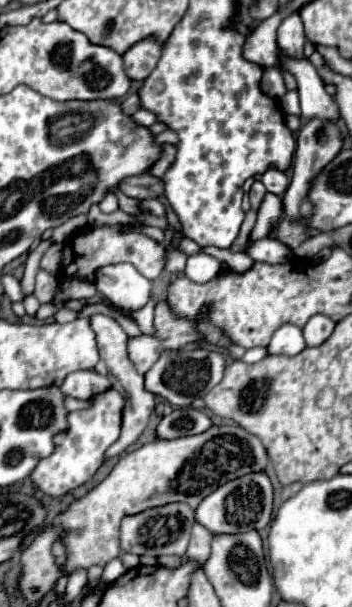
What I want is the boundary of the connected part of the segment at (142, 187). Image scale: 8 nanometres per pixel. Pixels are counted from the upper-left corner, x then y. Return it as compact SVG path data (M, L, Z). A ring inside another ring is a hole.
M141 174L141 176L131 176L119 182L119 192L131 196L131 198L155 198L163 194L163 184L159 184L159 178Z

